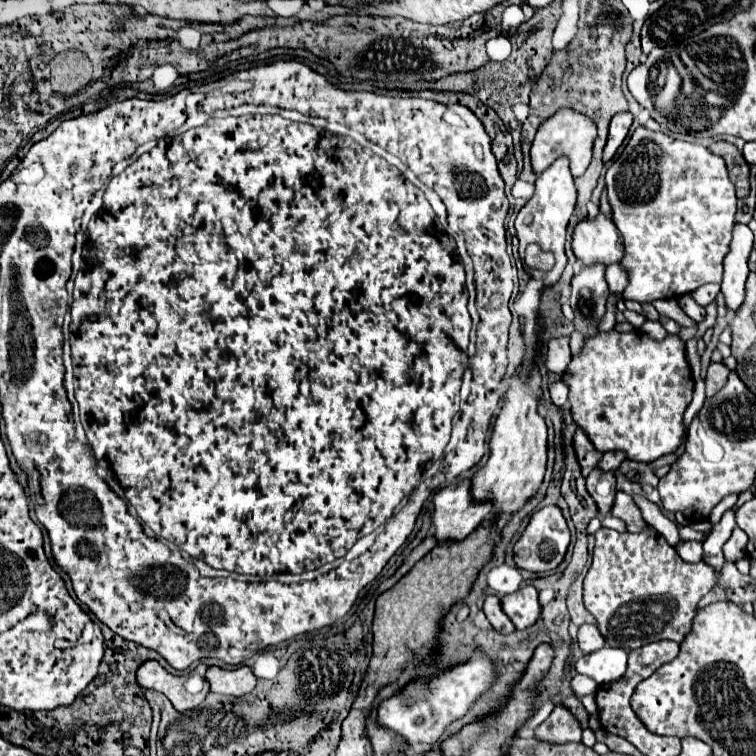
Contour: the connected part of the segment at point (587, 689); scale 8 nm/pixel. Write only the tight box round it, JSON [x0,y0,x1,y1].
[570,675,598,699]

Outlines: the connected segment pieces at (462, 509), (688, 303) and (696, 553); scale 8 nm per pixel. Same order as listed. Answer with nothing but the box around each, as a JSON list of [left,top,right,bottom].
[[432,479,492,543],[676,295,706,323],[676,541,702,563]]

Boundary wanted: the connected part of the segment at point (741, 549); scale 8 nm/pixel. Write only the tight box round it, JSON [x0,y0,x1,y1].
[724,529,748,561]

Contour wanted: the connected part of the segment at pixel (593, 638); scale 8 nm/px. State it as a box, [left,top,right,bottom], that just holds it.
[576,625,604,653]

